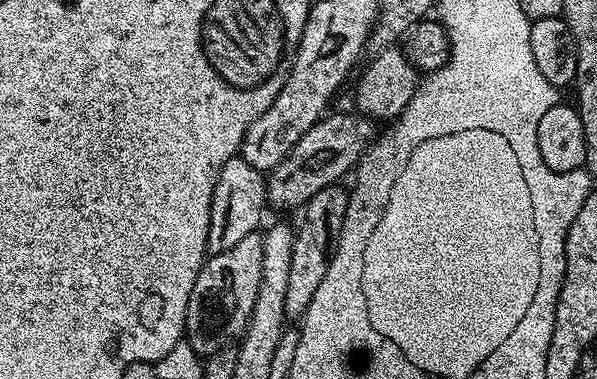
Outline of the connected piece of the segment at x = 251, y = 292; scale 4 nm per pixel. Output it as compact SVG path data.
M255 232L225 252L210 254L196 276L185 312L185 333L190 347L202 358L230 348L249 324L262 283L262 239L263 235Z

